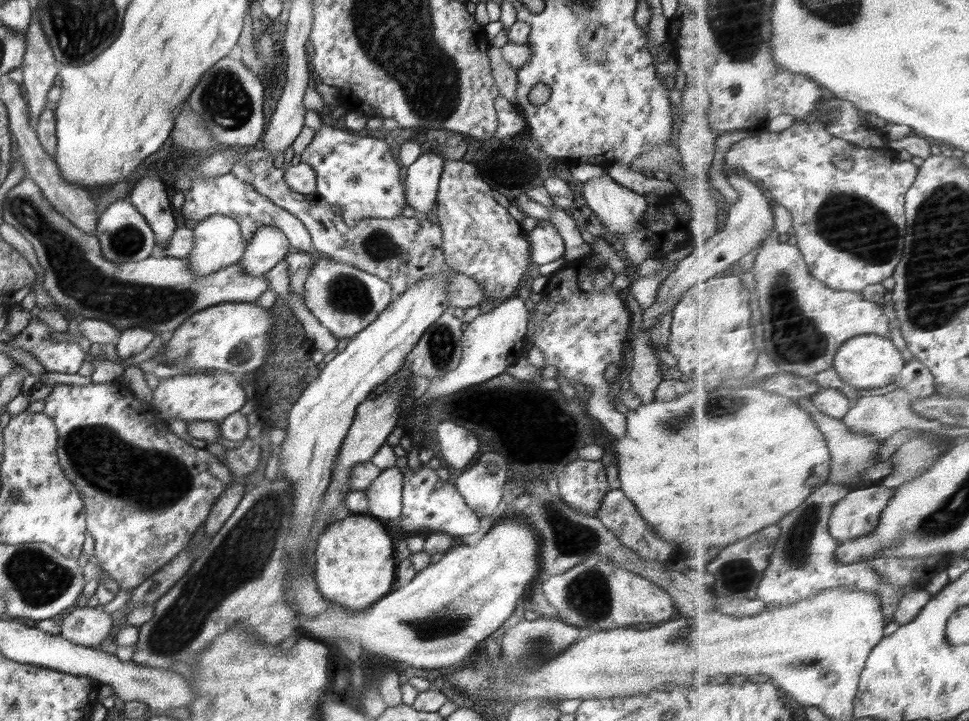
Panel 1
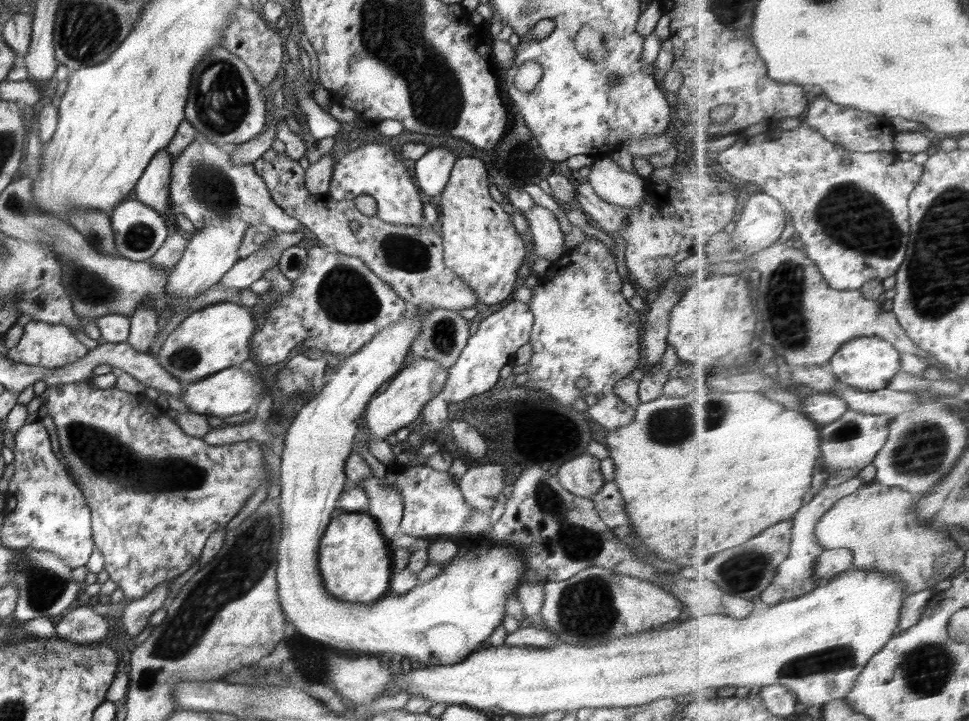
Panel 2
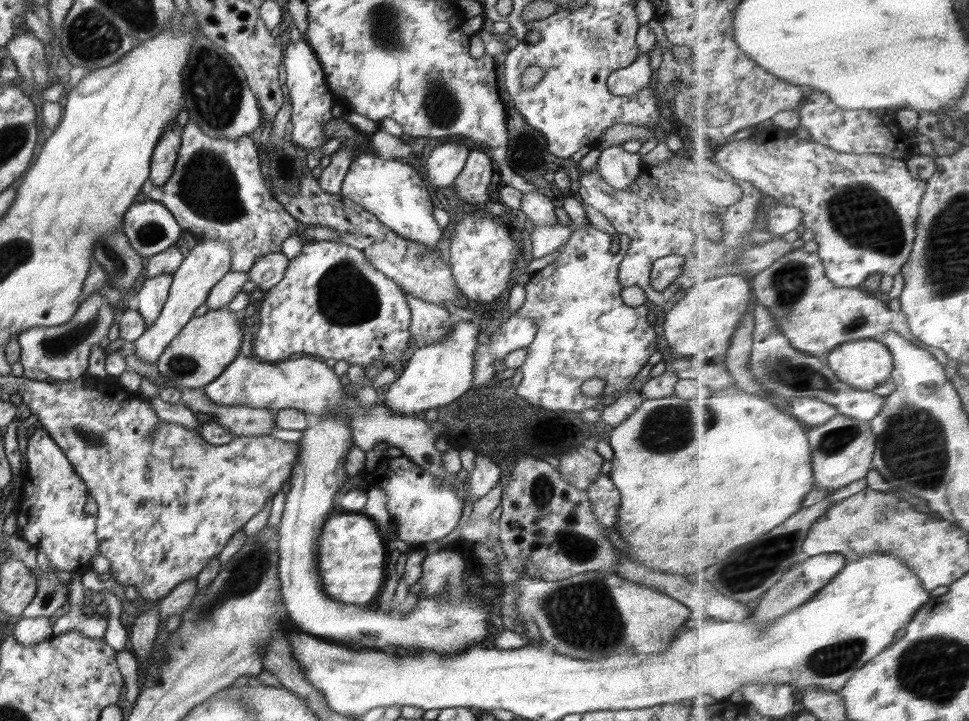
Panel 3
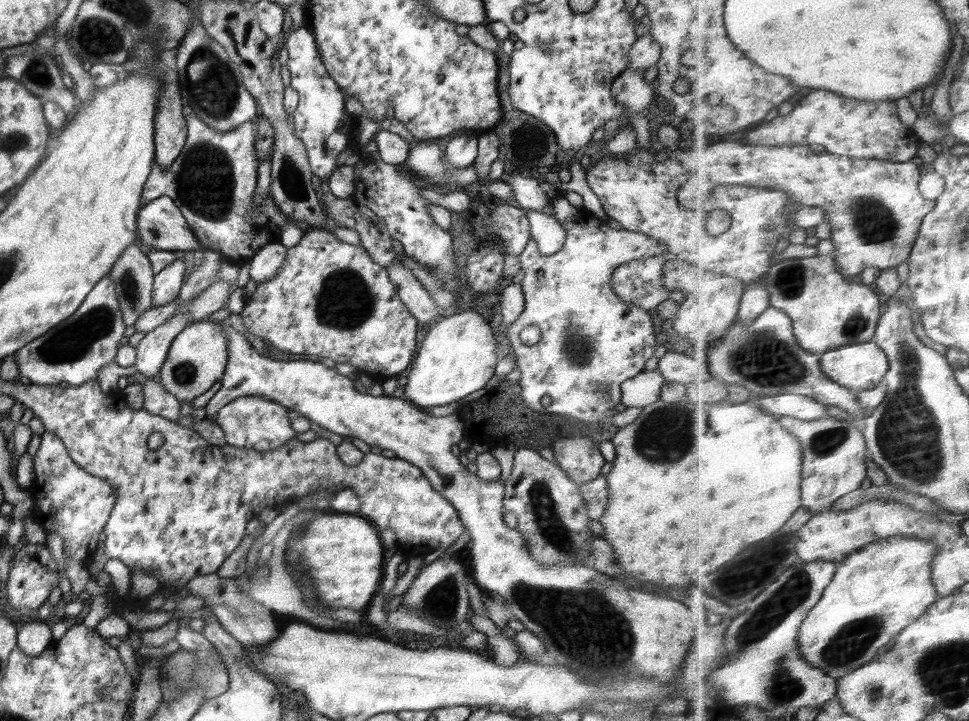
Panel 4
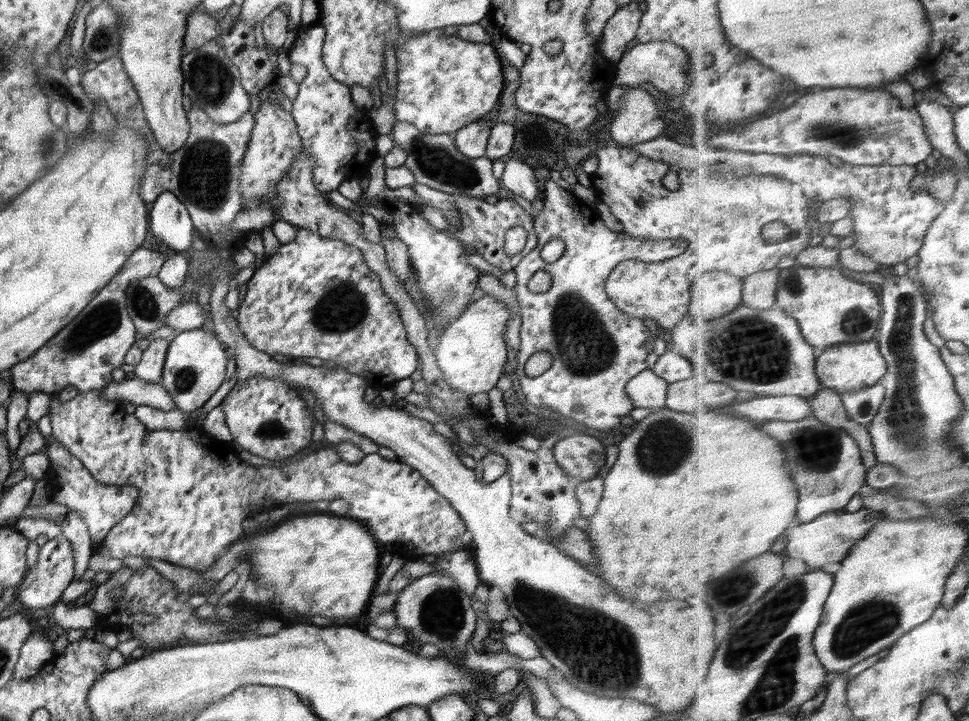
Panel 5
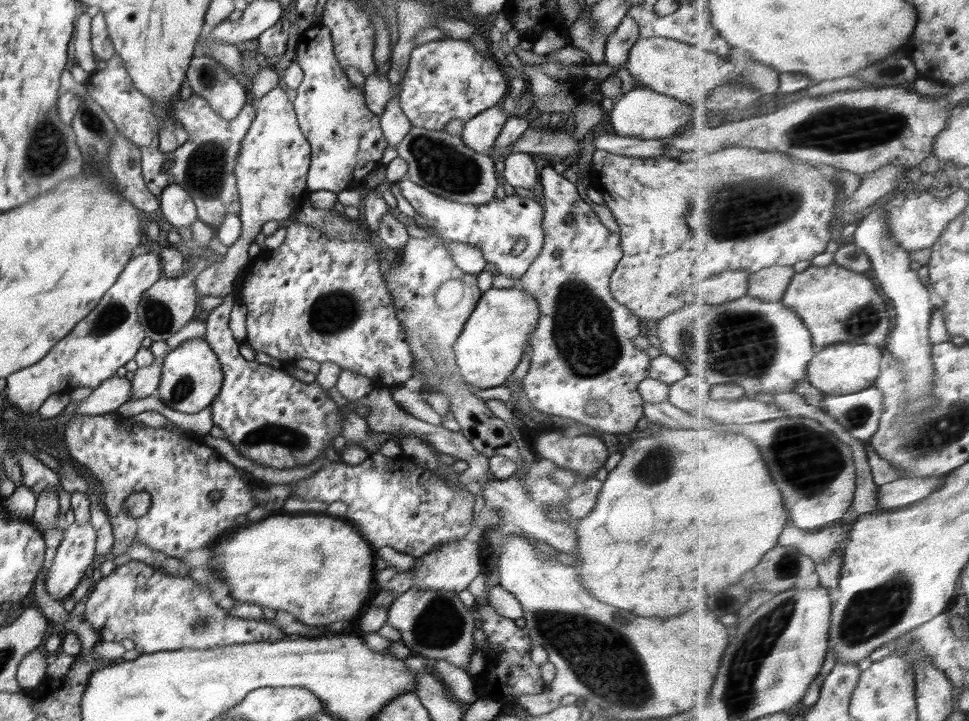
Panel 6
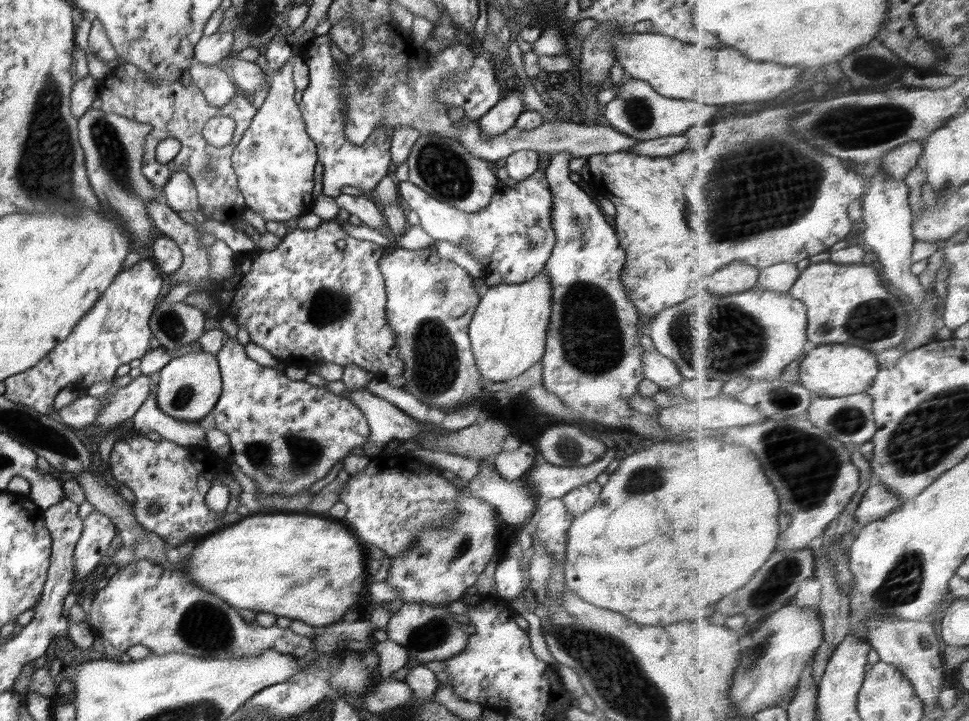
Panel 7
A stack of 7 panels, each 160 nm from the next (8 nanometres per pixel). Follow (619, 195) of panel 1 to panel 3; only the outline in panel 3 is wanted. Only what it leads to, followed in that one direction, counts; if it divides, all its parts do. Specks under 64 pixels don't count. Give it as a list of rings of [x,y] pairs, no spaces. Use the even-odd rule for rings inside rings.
[[[620,144],[614,145],[600,153],[596,171],[610,187],[627,189],[645,167],[641,157],[638,153],[632,154],[624,150]]]

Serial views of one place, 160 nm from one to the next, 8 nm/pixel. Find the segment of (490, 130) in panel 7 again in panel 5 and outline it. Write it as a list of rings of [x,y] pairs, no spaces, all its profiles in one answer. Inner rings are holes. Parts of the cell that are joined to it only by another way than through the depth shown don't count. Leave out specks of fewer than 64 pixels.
[[[491,117],[471,122],[460,128],[453,136],[461,154],[473,159],[484,157],[492,125]]]

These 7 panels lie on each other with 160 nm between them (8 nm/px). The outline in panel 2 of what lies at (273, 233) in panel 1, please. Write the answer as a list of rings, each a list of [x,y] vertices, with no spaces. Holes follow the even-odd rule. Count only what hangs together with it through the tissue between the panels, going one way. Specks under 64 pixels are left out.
[[[295,232],[273,234],[266,247],[239,259],[219,281],[220,285],[232,290],[249,288],[251,284],[263,278],[266,271],[278,266],[286,248],[304,244],[304,238],[304,234]]]

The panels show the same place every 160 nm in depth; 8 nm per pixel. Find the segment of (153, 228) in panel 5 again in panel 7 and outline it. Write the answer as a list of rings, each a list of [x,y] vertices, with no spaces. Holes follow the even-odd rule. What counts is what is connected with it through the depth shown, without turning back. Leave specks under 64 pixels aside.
[[[186,171],[173,172],[163,186],[162,193],[167,205],[178,214],[180,211],[194,214],[199,208],[197,190],[192,177]]]

